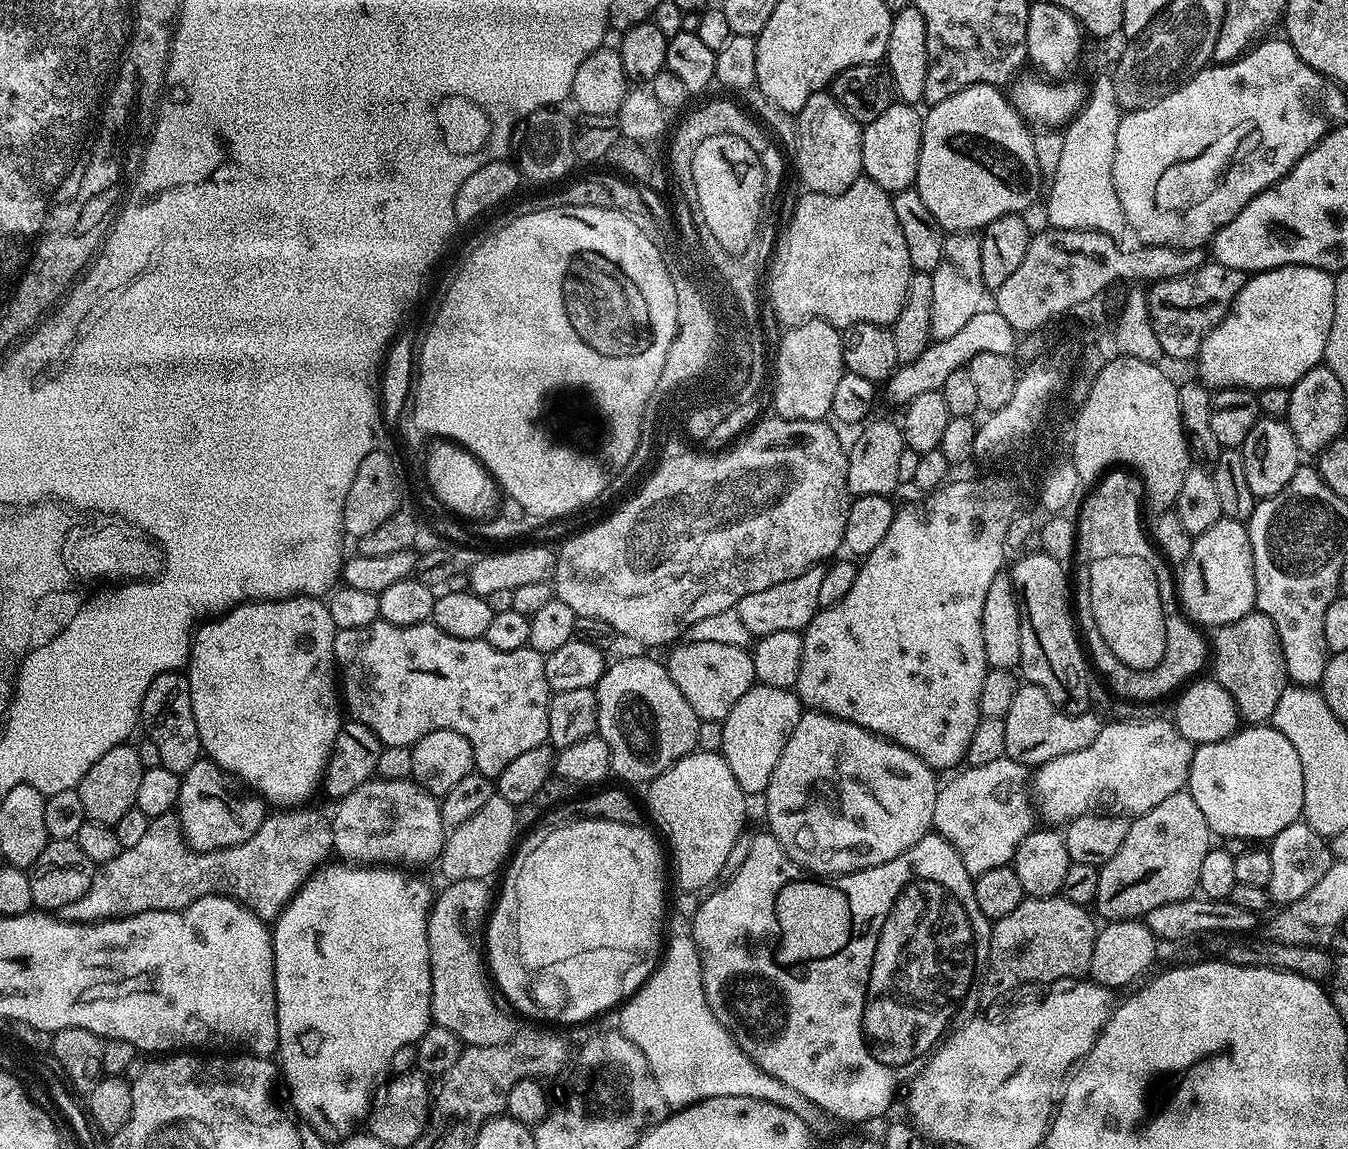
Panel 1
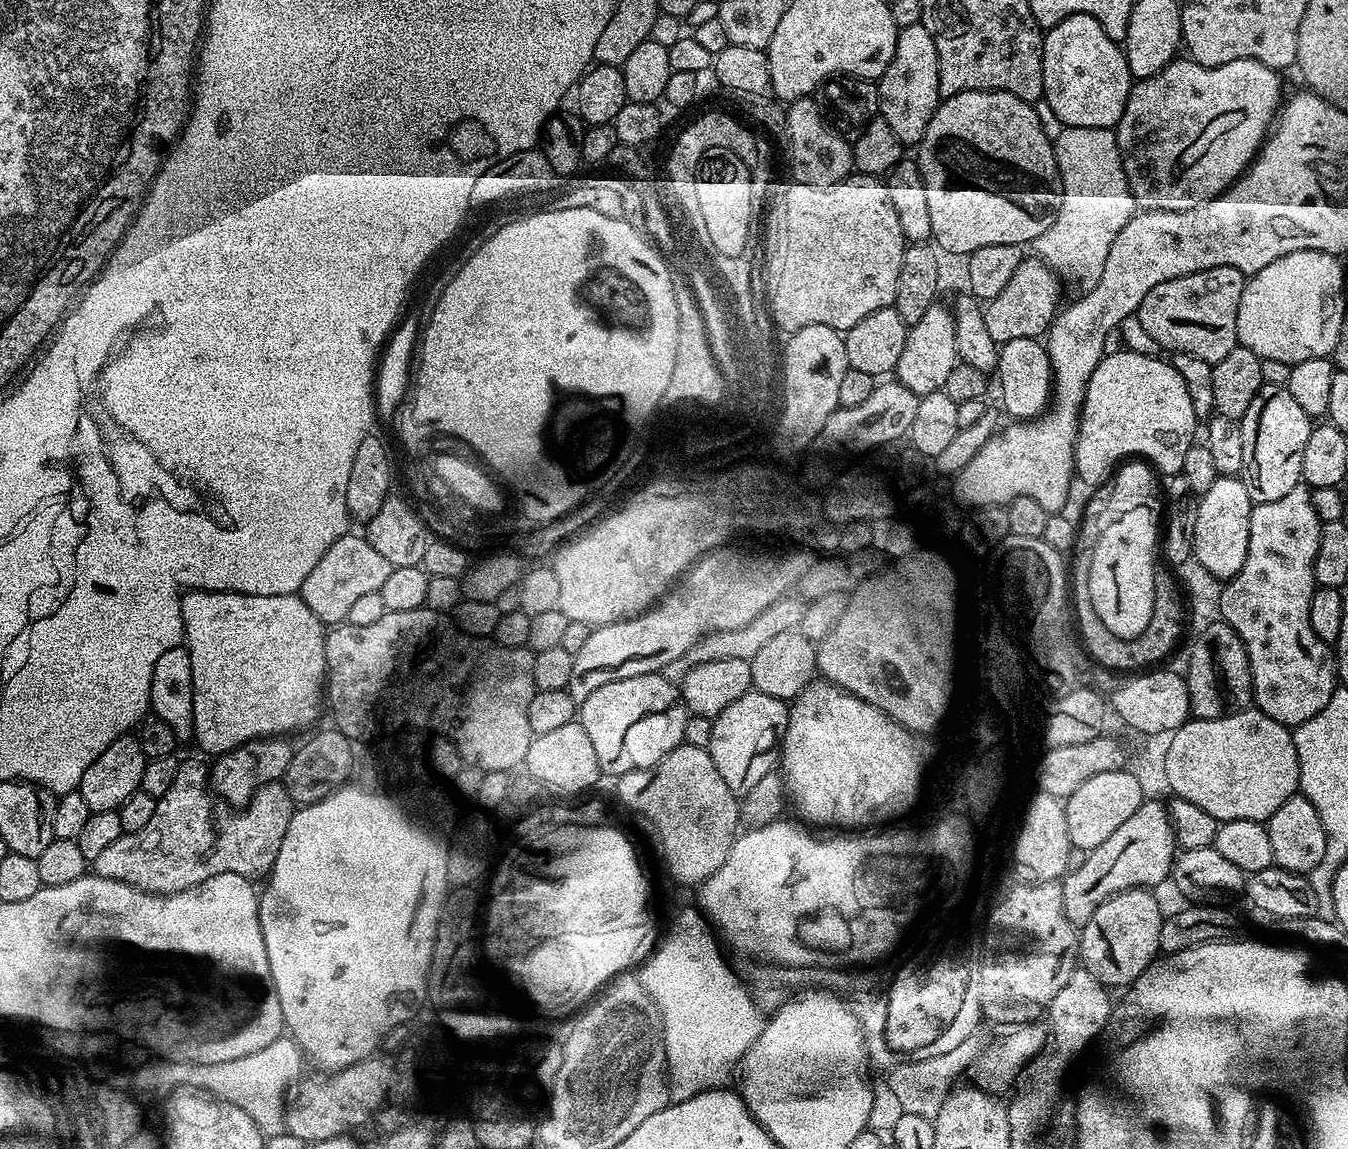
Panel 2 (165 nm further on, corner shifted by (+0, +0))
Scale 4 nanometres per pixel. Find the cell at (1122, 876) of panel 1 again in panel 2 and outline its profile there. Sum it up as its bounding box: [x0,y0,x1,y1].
[1064,800,1178,926]

